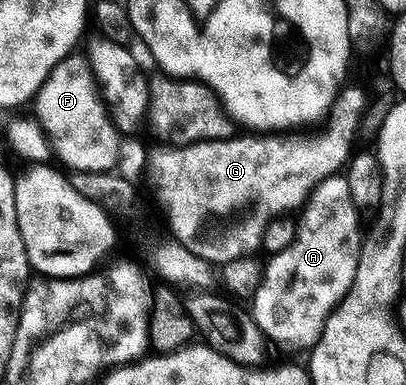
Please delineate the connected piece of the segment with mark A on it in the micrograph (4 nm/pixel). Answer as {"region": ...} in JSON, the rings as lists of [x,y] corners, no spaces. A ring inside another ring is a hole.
{"region":[[[344,175],[323,179],[311,191],[296,219],[291,243],[274,253],[264,265],[263,277],[251,297],[251,313],[268,341],[291,348],[314,347],[327,317],[356,277],[361,228]]]}

